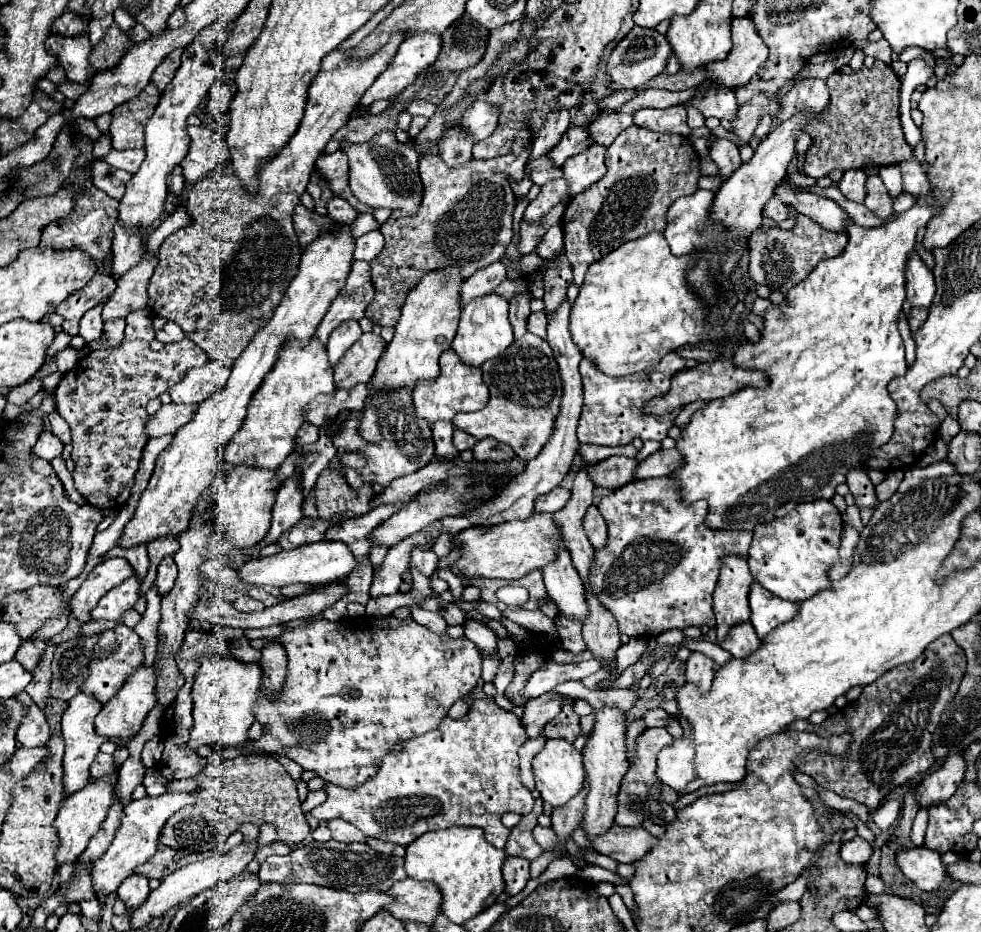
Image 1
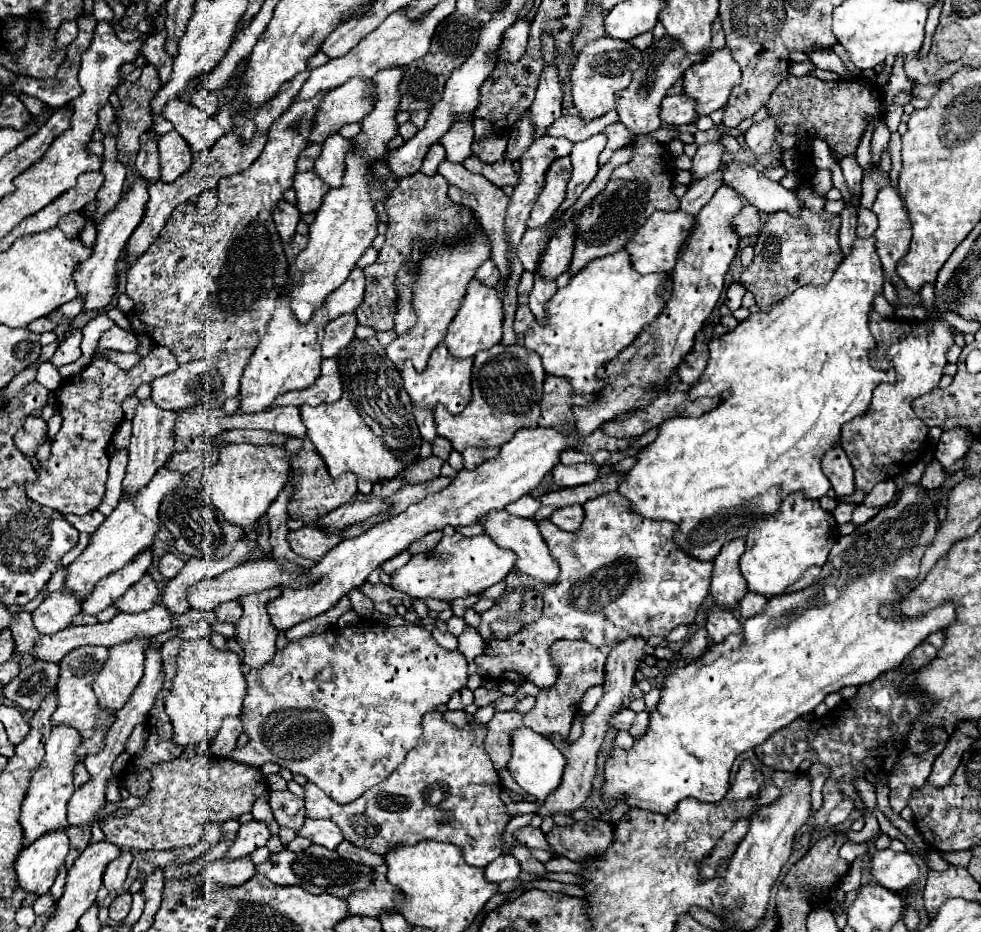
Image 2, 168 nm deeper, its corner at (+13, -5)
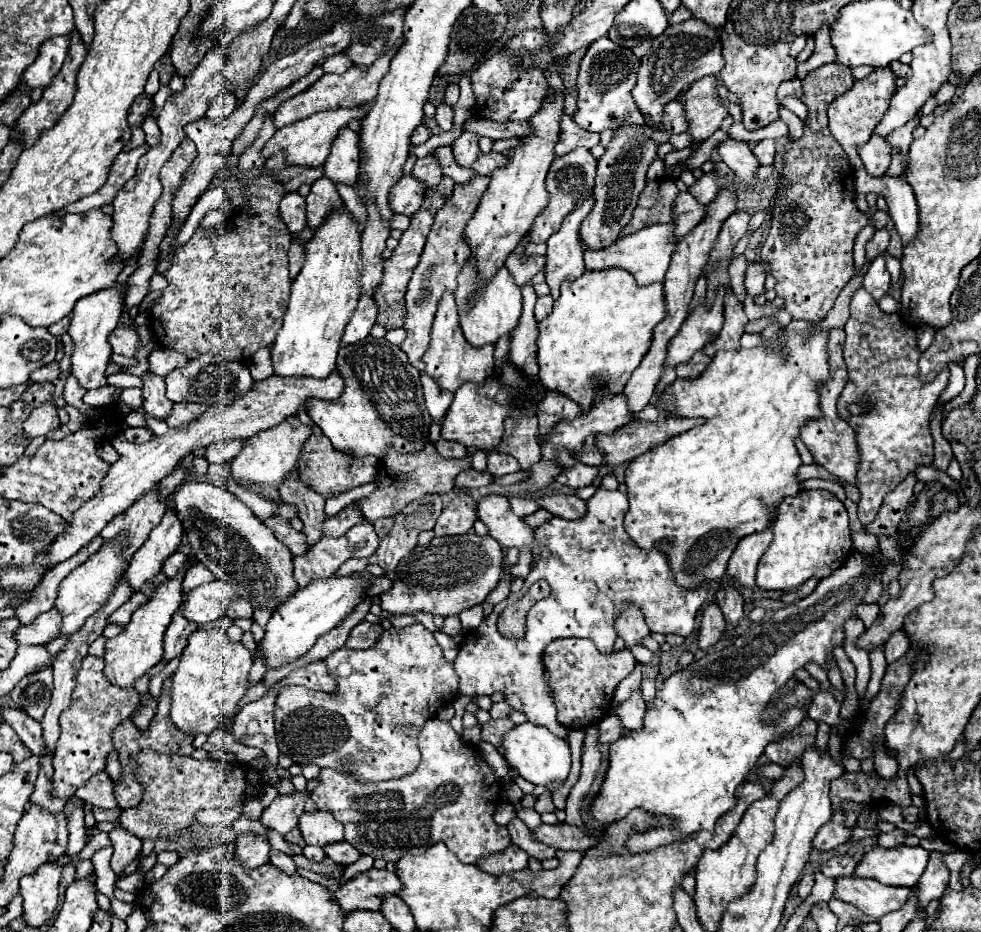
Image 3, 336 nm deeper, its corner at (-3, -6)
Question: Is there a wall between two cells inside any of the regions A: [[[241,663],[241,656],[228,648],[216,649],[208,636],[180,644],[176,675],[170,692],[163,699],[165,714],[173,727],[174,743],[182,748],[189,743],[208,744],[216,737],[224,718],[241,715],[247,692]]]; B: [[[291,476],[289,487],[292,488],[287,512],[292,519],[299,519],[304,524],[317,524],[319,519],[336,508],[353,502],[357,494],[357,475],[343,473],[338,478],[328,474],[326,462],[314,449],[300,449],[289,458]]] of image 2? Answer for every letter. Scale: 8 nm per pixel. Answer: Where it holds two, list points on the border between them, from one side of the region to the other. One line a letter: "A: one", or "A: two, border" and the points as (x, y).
A: one
B: one

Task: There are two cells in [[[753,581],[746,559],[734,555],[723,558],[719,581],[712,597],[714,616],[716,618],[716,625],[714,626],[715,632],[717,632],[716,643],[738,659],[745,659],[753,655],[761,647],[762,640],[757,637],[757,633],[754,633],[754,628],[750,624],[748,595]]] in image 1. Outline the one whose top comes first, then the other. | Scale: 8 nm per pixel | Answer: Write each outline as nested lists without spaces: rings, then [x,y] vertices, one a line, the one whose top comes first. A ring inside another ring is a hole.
[[[734,555],[723,558],[712,597],[716,643],[724,642],[735,626],[750,623],[748,595],[753,581],[746,559]]]
[[[744,624],[735,626],[730,630],[728,638],[724,642],[720,642],[720,647],[723,647],[727,652],[738,659],[745,659],[761,647],[761,639],[754,633],[752,624]]]

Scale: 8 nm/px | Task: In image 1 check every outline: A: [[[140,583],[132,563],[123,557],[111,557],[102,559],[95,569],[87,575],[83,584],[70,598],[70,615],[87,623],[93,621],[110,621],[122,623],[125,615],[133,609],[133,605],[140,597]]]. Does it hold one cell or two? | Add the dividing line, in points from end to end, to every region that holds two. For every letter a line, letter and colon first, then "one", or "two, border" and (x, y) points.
A: two, border (135, 576), (132, 575), (127, 580), (109, 589), (90, 611), (92, 618)

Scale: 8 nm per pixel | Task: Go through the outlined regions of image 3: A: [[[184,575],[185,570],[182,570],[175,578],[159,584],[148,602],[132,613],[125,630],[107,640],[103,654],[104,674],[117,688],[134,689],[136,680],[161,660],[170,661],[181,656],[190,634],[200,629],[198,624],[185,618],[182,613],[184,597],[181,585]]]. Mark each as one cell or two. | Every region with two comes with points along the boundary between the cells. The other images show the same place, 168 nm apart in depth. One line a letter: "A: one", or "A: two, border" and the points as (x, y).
A: two, border (180, 607), (171, 615), (163, 635), (163, 659)

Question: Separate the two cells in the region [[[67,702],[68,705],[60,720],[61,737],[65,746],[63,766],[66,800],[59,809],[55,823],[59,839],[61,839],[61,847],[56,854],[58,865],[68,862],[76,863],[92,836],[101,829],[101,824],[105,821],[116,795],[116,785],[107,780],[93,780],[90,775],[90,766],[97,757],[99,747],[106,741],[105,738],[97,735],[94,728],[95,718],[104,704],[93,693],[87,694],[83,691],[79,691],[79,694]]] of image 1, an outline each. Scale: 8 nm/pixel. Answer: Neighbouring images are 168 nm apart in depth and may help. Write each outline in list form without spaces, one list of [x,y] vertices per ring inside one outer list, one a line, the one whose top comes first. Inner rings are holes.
[[[79,691],[79,694],[73,696],[67,702],[68,705],[60,720],[60,726],[62,726],[61,737],[65,746],[63,758],[64,794],[69,797],[70,794],[81,790],[87,782],[93,780],[90,775],[90,766],[97,757],[99,747],[106,739],[98,736],[95,732],[94,721],[104,704],[93,693],[87,694],[87,692]]]
[[[98,779],[87,782],[84,788],[66,797],[61,809],[59,809],[55,823],[59,839],[61,839],[61,847],[56,854],[58,865],[68,862],[76,863],[92,836],[95,836],[97,831],[101,829],[101,824],[105,821],[109,808],[113,805],[115,795],[116,785],[107,780]]]

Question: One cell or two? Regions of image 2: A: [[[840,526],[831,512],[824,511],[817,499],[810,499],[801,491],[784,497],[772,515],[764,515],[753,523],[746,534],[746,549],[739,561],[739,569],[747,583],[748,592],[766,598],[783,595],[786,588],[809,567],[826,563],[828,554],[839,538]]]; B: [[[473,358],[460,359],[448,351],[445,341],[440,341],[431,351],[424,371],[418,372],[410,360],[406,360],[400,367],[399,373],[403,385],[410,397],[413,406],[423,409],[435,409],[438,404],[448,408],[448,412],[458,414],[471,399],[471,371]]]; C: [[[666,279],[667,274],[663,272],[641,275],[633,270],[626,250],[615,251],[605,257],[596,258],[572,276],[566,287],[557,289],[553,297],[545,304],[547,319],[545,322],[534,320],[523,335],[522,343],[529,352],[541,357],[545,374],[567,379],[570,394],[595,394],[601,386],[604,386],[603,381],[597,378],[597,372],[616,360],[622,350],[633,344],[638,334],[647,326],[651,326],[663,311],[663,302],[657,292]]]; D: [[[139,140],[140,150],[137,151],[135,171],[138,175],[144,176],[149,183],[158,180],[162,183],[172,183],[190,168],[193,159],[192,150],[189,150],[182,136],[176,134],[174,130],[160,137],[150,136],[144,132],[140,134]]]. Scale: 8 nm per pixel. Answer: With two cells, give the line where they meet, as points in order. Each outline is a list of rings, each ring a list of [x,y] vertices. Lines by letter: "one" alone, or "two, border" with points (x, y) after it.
A: one
B: one
C: one
D: two, border (158, 137), (156, 146), (158, 151), (159, 180)

